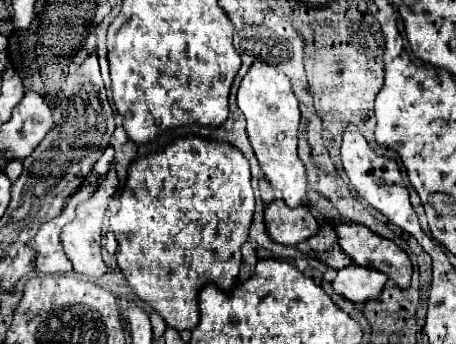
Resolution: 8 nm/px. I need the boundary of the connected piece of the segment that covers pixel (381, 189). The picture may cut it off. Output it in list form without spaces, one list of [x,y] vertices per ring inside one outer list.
[[[352,124],[346,128],[342,140],[342,166],[360,198],[366,200],[378,212],[382,212],[398,228],[400,228],[400,212],[414,212],[408,198],[408,186],[402,178],[398,162],[394,158],[378,156],[374,148],[366,142],[366,138],[358,132],[358,128]]]

